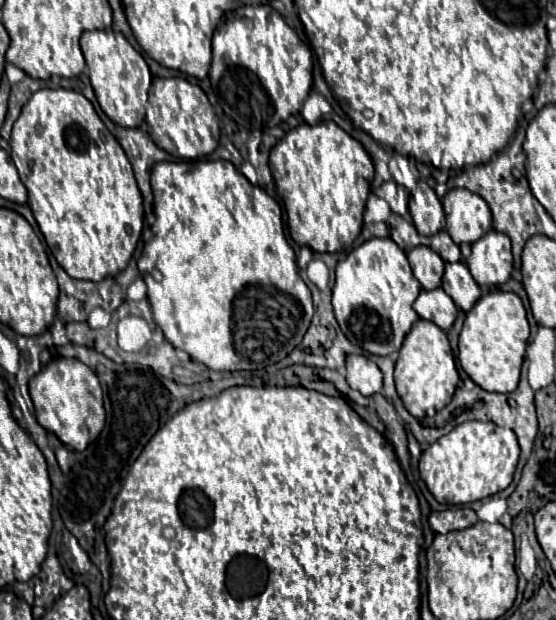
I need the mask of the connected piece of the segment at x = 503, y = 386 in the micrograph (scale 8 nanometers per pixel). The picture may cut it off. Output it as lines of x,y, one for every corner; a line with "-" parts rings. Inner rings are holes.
493,291
483,295
467,313
459,335
459,363
465,373
485,391
511,393
517,389
525,357
529,323
523,301
515,293

